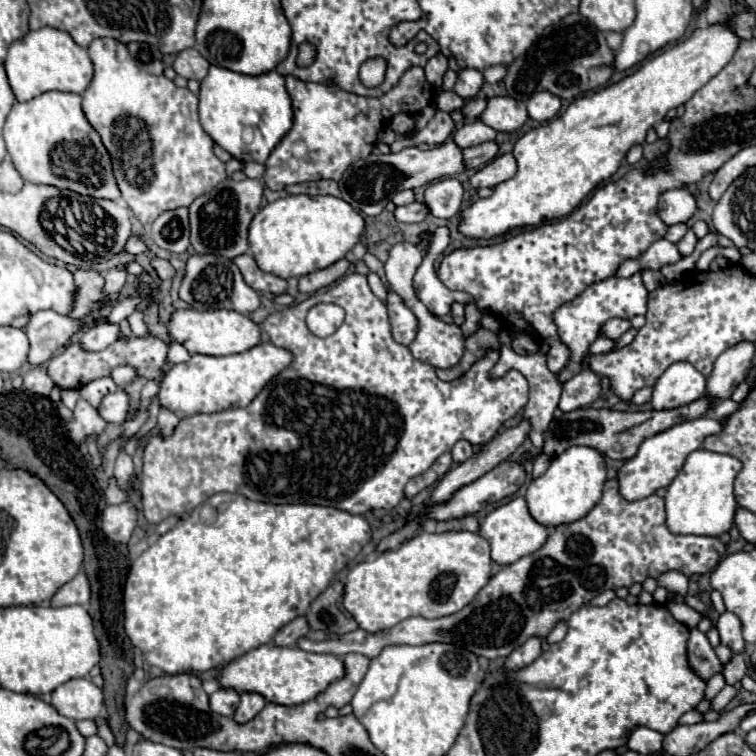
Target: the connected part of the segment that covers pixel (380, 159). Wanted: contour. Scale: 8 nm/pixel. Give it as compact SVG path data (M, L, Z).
M446 140L440 146L432 146L430 150L422 152L420 148L404 148L398 154L370 154L368 158L362 158L354 162L346 170L346 174L340 178L340 192L342 198L356 208L362 214L378 216L384 210L384 204L392 200L394 192L412 190L424 184L430 184L444 176L454 176L458 172L464 172L464 156L462 148L454 140Z

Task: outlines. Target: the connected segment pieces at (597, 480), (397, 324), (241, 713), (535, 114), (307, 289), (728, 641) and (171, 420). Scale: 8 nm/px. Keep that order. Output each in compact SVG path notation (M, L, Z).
M570 446L550 460L548 470L534 478L526 490L526 502L532 518L544 526L568 524L584 518L600 500L606 482L606 462L598 450L590 446Z
M388 294L388 316L390 316L390 324L392 324L392 334L394 340L408 346L418 332L418 320L412 314L412 310L408 310L402 302L402 298L398 294Z
M242 694L240 704L234 712L234 720L238 724L246 724L250 722L250 718L254 718L262 708L266 706L266 700L260 694Z
M538 92L538 94L534 94L534 98L528 100L528 114L530 114L530 118L534 118L538 122L546 122L558 114L560 106L562 106L562 102L556 94Z
M342 258L342 260L338 260L336 264L324 268L324 270L316 270L316 272L312 272L312 274L302 276L300 282L298 282L298 288L300 288L300 292L304 292L304 294L312 294L312 292L316 292L316 290L320 290L320 288L326 288L326 286L330 286L332 282L340 280L340 278L346 274L348 266L350 266L350 262L348 262L346 258Z
M734 612L720 614L716 628L720 632L720 642L728 646L732 652L744 650L744 638L742 638L742 622Z
M160 408L160 414L158 414L158 428L162 430L162 434L172 434L172 430L176 428L180 416L166 410L166 408Z

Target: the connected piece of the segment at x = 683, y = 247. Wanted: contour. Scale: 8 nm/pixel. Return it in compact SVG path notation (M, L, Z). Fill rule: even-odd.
M688 230L688 232L686 232L686 236L678 242L678 250L680 250L684 256L688 256L688 254L692 254L692 252L694 252L696 242L698 242L698 238L694 236L694 232L692 232L692 230Z

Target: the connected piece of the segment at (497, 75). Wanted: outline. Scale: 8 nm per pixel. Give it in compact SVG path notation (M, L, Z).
M490 66L490 68L484 70L484 78L486 78L486 82L490 82L490 84L500 82L500 80L504 78L504 74L506 74L506 68L504 68L504 66Z

